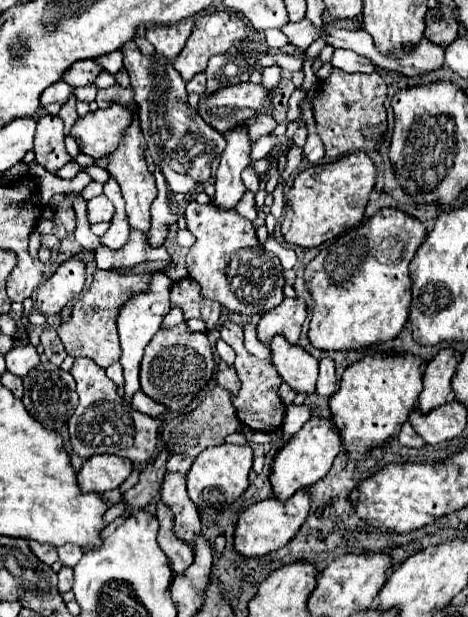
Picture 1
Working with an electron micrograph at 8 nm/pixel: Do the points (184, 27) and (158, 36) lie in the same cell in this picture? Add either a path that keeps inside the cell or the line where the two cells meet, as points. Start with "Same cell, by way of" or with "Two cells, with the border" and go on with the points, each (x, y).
Same cell, by way of (179, 39), (162, 39)

